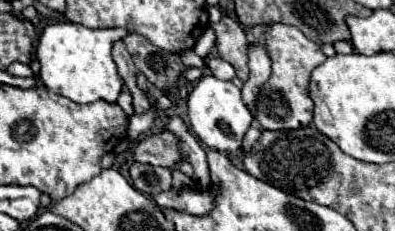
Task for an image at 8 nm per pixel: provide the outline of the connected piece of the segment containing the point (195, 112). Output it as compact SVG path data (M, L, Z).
M212 74L202 76L202 80L194 86L188 96L188 126L208 148L216 148L218 152L238 152L242 146L242 138L252 124L254 116L244 106L240 98L240 88L232 82L224 82L214 78Z

